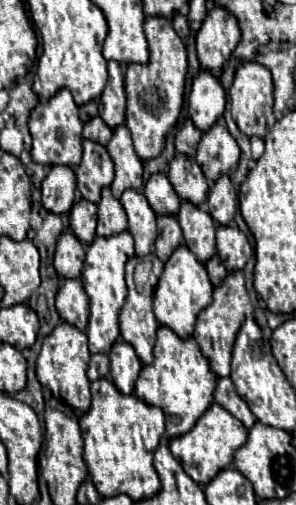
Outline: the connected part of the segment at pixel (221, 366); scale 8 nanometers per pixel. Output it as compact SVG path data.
M233 270L229 272L223 282L215 288L213 292L213 302L201 310L201 314L197 316L197 324L195 324L195 340L201 346L201 352L209 358L211 368L217 376L229 376L229 364L231 364L231 348L235 342L235 336L239 332L239 326L245 318L252 316L254 307L249 300L249 294L245 290L245 278L243 278L243 270Z

